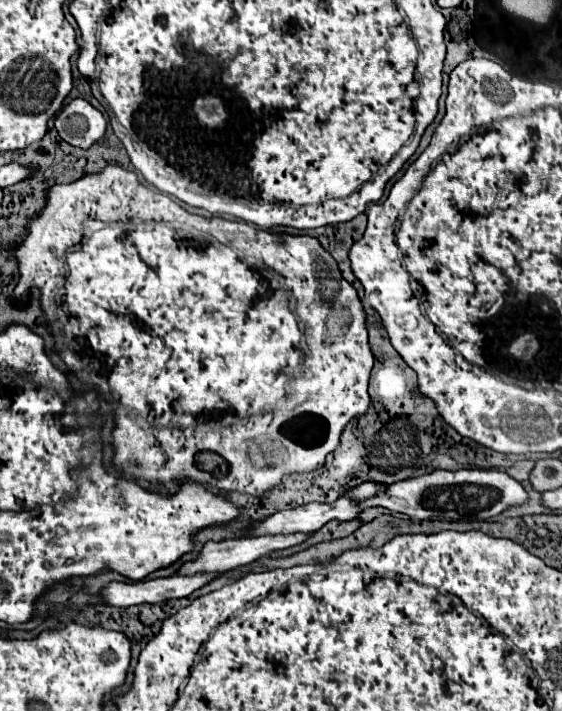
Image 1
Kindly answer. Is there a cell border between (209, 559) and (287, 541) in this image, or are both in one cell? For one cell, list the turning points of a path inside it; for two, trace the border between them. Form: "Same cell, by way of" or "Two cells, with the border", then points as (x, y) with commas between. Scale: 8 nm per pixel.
Same cell, by way of (247, 549)

